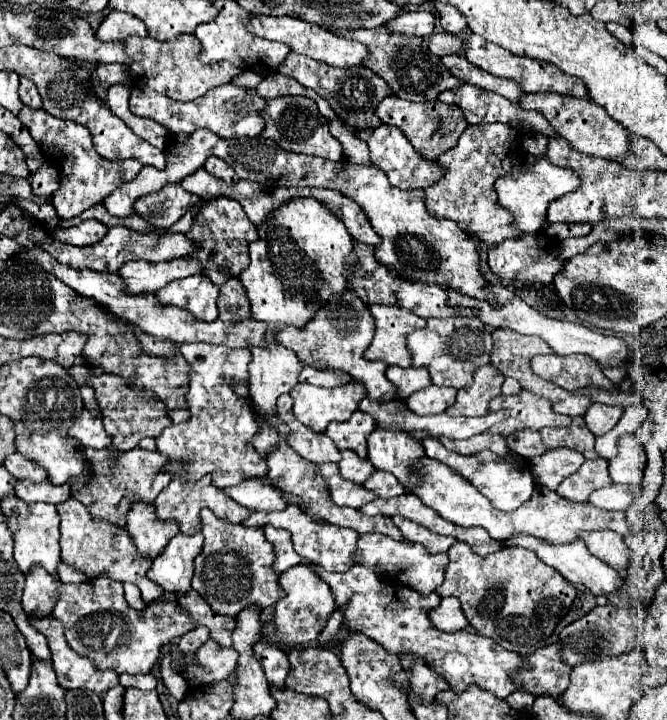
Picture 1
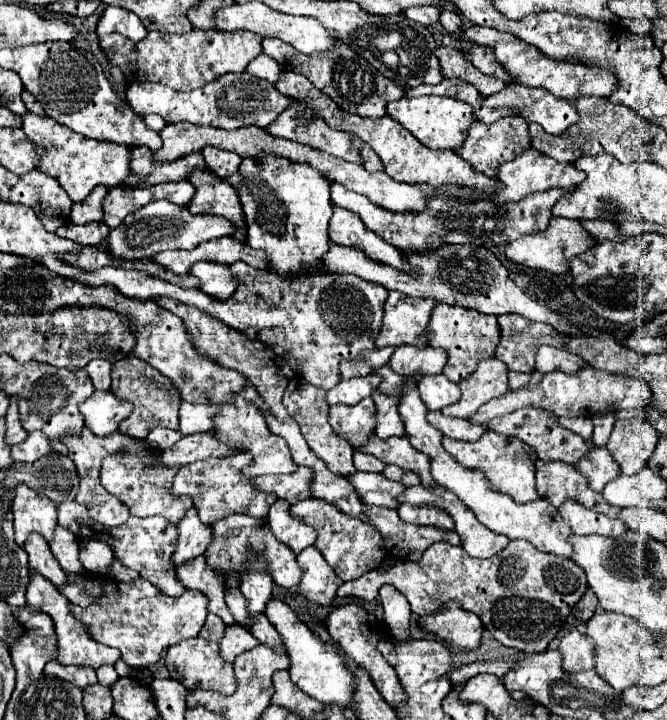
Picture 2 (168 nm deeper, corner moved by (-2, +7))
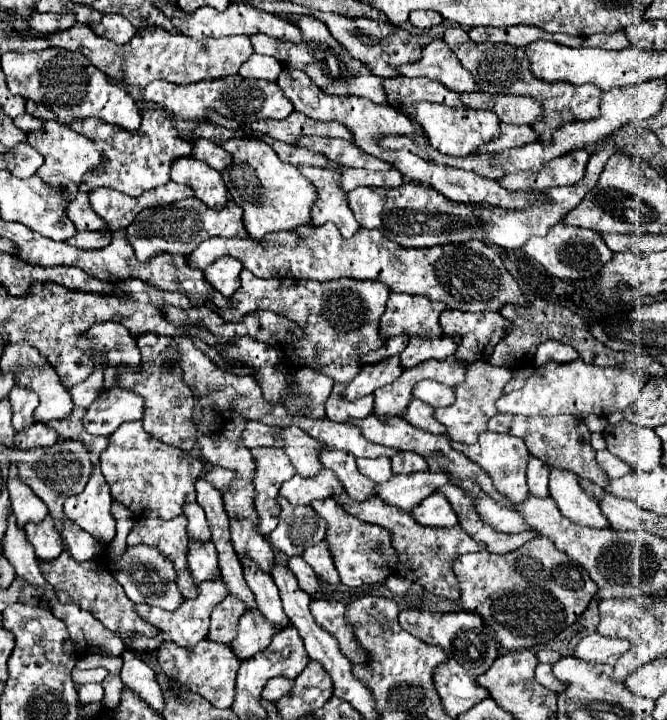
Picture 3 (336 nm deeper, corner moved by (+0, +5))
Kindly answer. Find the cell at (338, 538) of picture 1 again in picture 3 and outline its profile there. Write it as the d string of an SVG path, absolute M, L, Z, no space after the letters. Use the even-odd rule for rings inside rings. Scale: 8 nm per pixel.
M321 499L313 501L311 507L327 521L329 531L327 531L327 543L331 547L339 579L347 587L361 587L361 585L373 585L373 583L383 583L393 571L399 561L393 545L391 545L391 533L379 525L365 523L357 519L355 515L347 513L343 505L335 499Z

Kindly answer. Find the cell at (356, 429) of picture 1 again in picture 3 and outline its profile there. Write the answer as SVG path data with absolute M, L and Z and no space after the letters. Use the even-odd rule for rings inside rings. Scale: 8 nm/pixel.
M341 383L333 385L333 391L325 403L325 413L331 421L347 421L347 419L363 419L371 413L373 409L373 395L367 395L359 401L347 401L343 397L343 387Z

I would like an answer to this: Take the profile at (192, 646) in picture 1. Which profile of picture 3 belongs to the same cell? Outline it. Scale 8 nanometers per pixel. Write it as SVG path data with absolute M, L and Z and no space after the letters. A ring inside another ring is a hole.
M227 595L211 613L211 627L209 627L209 639L215 643L231 643L237 633L239 617L245 613L243 601L239 597Z

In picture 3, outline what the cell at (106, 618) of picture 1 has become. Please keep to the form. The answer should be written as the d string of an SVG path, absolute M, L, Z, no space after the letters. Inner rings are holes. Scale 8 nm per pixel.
M217 571L215 581L203 581L203 585L199 585L199 597L197 597L197 599L187 599L187 601L185 601L177 611L173 611L173 613L163 611L163 609L159 609L159 607L149 607L149 605L145 605L145 603L135 605L137 611L139 611L139 615L141 615L145 621L153 623L161 633L159 633L157 637L153 637L153 639L147 639L147 637L141 637L141 635L131 633L131 635L129 635L129 639L131 639L131 641L129 641L129 647L135 649L135 651L153 651L153 649L157 649L163 641L173 641L173 643L177 643L179 647L193 647L193 645L197 645L197 643L199 643L201 639L205 639L207 633L209 633L209 615L211 615L213 607L219 605L225 597L227 597L227 589L223 589L223 577L219 577L219 571Z

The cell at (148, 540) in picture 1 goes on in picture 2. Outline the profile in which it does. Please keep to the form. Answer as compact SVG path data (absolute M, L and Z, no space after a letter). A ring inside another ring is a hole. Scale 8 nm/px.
M109 455L103 461L101 469L101 485L115 497L119 497L135 517L151 517L151 515L161 515L169 523L177 525L189 507L193 507L189 497L171 497L171 483L177 473L177 467L149 467L143 459L143 455Z

